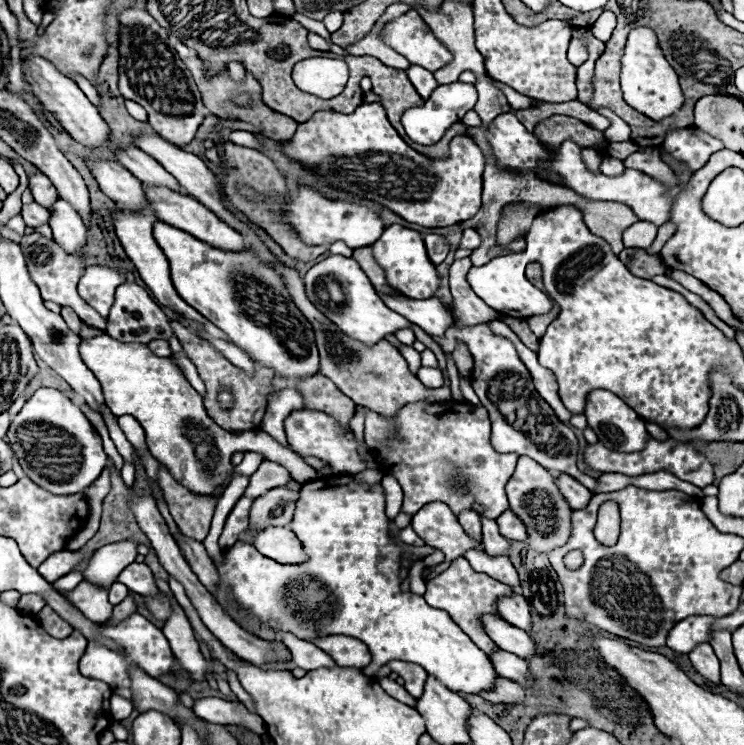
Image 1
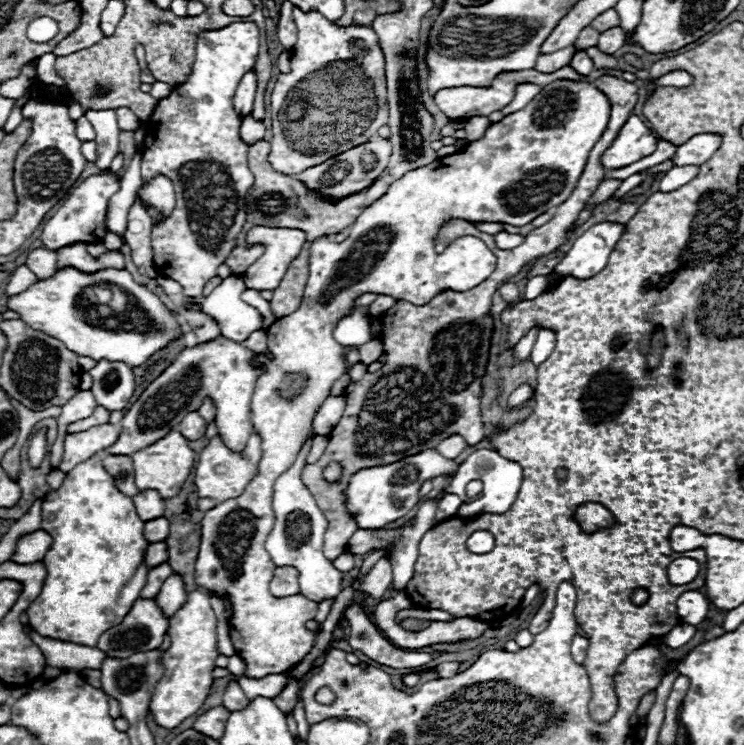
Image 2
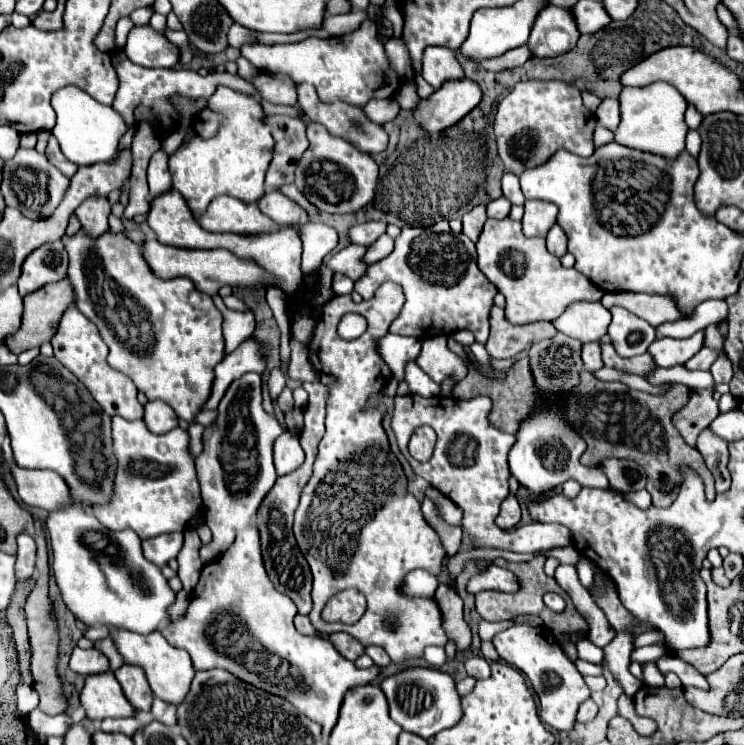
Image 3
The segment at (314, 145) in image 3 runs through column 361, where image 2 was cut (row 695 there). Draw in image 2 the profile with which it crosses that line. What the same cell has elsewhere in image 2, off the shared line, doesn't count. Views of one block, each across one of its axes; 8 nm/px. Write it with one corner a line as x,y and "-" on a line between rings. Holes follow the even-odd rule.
194,590
188,594
186,604
170,618
170,648
162,654
160,664
164,666
162,680
154,686
148,710
160,728
176,728
184,718
196,714
204,700
210,696
214,684
214,660
216,650
216,614
210,606
210,598

